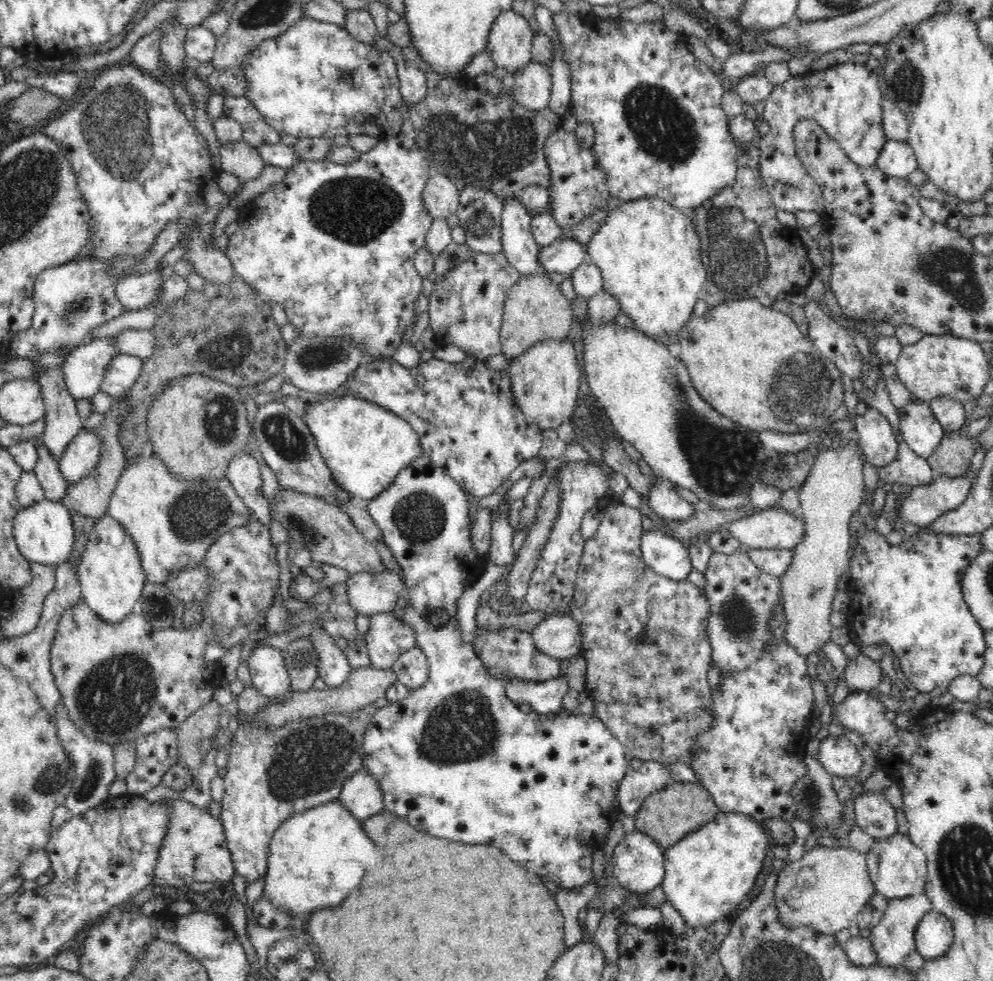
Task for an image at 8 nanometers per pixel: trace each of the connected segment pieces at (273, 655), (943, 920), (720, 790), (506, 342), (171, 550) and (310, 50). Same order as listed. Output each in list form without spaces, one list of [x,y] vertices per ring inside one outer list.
[[[260,645],[249,656],[248,668],[252,686],[266,698],[278,698],[290,692],[290,675],[283,651],[271,645]]]
[[[927,912],[915,930],[915,950],[927,960],[943,958],[954,940],[952,923],[946,915]]]
[[[783,604],[774,608],[774,614],[768,623],[773,632],[773,644],[768,652],[750,668],[724,674],[719,690],[713,692],[710,709],[714,722],[708,732],[696,736],[700,752],[694,754],[690,766],[700,784],[711,794],[719,812],[739,812],[756,822],[776,817],[790,822],[799,819],[796,803],[791,797],[792,785],[808,772],[803,752],[813,740],[810,728],[816,722],[816,716],[812,714],[813,679],[806,671],[806,656],[800,656],[784,639],[787,622],[783,615]]]
[[[544,273],[522,276],[511,288],[503,310],[499,339],[502,353],[510,359],[524,354],[544,340],[562,340],[568,336],[575,322],[572,306],[561,294],[559,284]]]
[[[152,452],[148,457],[142,457],[140,454],[138,458],[134,458],[132,464],[127,464],[124,468],[114,488],[107,514],[122,524],[130,539],[134,541],[135,547],[140,552],[146,578],[151,582],[166,583],[166,580],[174,578],[172,574],[202,566],[207,548],[232,528],[246,526],[250,522],[250,515],[254,513],[246,507],[242,498],[236,495],[234,487],[226,476],[222,480],[174,478],[168,467]]]
[[[305,17],[287,32],[264,40],[240,68],[245,75],[245,96],[254,103],[264,120],[278,133],[308,137],[349,136],[368,134],[378,140],[403,134],[400,127],[409,112],[400,95],[397,65],[384,50],[358,43],[345,28]]]

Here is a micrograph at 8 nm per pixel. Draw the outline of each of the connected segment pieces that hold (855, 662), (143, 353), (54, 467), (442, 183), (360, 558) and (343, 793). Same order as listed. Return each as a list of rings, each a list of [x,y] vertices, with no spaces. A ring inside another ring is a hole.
[[[864,653],[847,658],[844,670],[846,684],[850,691],[869,691],[877,688],[883,676],[878,662]]]
[[[126,329],[114,337],[118,352],[148,360],[156,350],[156,335],[152,330]]]
[[[42,440],[37,442],[37,453],[38,460],[33,471],[44,489],[44,497],[48,501],[61,502],[66,495],[68,483],[62,478],[59,461],[49,454]]]
[[[436,172],[423,188],[422,202],[434,219],[447,219],[457,212],[459,196],[455,182],[447,175]]]
[[[280,488],[274,502],[270,504],[272,516],[288,531],[290,540],[308,548],[316,565],[325,563],[348,571],[351,575],[362,572],[385,572],[385,565],[374,544],[370,544],[351,522],[345,512],[322,498],[302,495],[296,491]]]
[[[364,768],[344,781],[337,800],[362,821],[385,810],[379,782]]]

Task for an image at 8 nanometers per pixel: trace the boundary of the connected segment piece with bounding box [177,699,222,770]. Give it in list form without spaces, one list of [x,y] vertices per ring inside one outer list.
[[[216,699],[210,700],[177,728],[177,764],[186,766],[190,770],[199,769],[203,762],[200,744],[202,740],[212,738],[217,732],[221,707]]]

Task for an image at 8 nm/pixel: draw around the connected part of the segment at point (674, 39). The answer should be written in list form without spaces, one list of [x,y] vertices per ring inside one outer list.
[[[561,12],[554,14],[553,24],[559,33],[564,59],[570,67],[571,103],[575,116],[577,121],[590,122],[594,127],[595,141],[591,150],[606,173],[606,185],[610,189],[610,196],[620,197],[623,201],[661,198],[689,216],[691,210],[718,194],[723,188],[734,184],[737,177],[737,158],[741,146],[732,138],[729,131],[729,118],[722,106],[725,90],[719,76],[688,50],[688,44],[686,44],[688,38],[684,34],[668,30],[662,21],[638,23],[618,18],[601,19],[592,13],[582,16],[571,14],[571,12]]]

